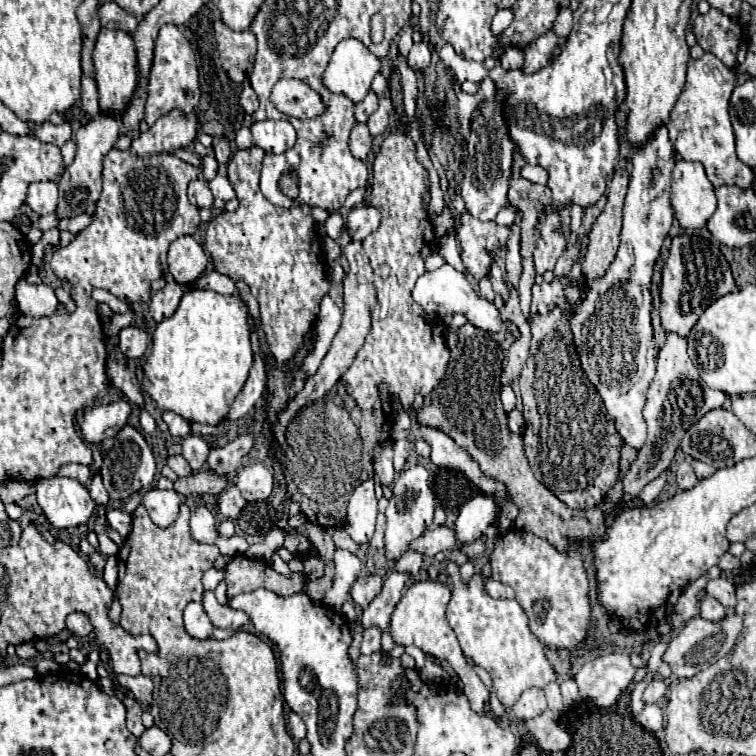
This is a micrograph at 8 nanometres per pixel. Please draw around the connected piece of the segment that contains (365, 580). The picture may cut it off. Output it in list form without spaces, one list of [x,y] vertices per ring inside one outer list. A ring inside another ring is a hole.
[[[368,575],[368,577],[358,577],[350,589],[350,595],[354,603],[358,603],[362,609],[370,605],[370,601],[382,591],[384,579],[380,575]]]

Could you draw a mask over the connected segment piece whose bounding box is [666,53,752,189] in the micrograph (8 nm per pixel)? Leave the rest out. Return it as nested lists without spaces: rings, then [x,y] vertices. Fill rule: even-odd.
[[[704,53],[704,57],[696,61],[690,59],[684,91],[680,93],[666,127],[670,131],[670,141],[676,153],[684,161],[700,161],[714,187],[738,185],[742,189],[748,189],[752,183],[752,169],[742,161],[738,163],[734,149],[734,131],[728,115],[728,101],[734,85],[734,71],[726,67],[716,55]]]

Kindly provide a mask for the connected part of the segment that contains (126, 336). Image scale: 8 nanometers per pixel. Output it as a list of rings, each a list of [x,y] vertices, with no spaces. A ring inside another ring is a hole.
[[[126,327],[120,331],[120,351],[128,357],[128,359],[140,359],[144,357],[146,349],[148,349],[148,343],[150,343],[150,337],[146,331],[140,331],[136,327]]]

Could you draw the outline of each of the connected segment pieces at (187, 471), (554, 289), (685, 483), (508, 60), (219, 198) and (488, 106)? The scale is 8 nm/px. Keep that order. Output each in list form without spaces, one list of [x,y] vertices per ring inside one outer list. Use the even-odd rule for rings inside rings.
[[[170,455],[168,457],[168,467],[178,475],[178,477],[188,477],[192,475],[192,469],[188,465],[188,461],[182,455]]]
[[[554,279],[552,283],[534,285],[532,287],[532,313],[546,313],[554,305],[570,309],[570,305],[564,299],[566,283],[568,279]]]
[[[688,461],[678,463],[676,481],[678,481],[678,487],[680,487],[680,489],[692,489],[692,487],[698,483],[698,479],[696,479],[696,475],[694,475],[694,469],[692,469],[692,465],[690,465]]]
[[[508,51],[508,55],[504,55],[504,59],[500,59],[502,67],[522,67],[524,63],[524,53],[522,51]]]
[[[216,175],[212,181],[208,181],[208,185],[210,185],[210,191],[212,191],[212,195],[214,195],[214,207],[220,209],[220,211],[224,211],[224,205],[226,205],[230,199],[236,197],[236,193],[234,193],[228,177]]]
[[[498,93],[496,99],[484,101],[470,127],[472,133],[468,139],[468,157],[460,195],[466,203],[468,213],[480,221],[492,221],[498,211],[506,205],[508,179],[512,173],[512,155],[516,151],[514,143],[508,139],[508,131],[504,131],[504,117],[500,115],[502,97],[504,93]]]

